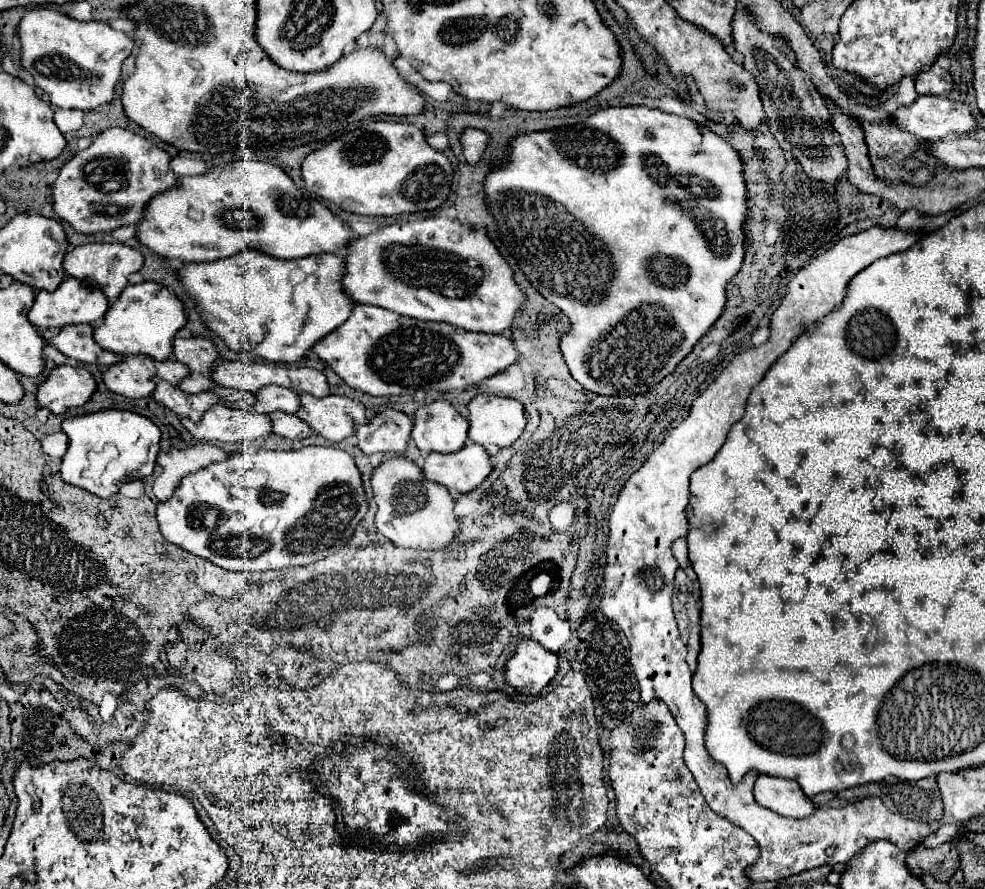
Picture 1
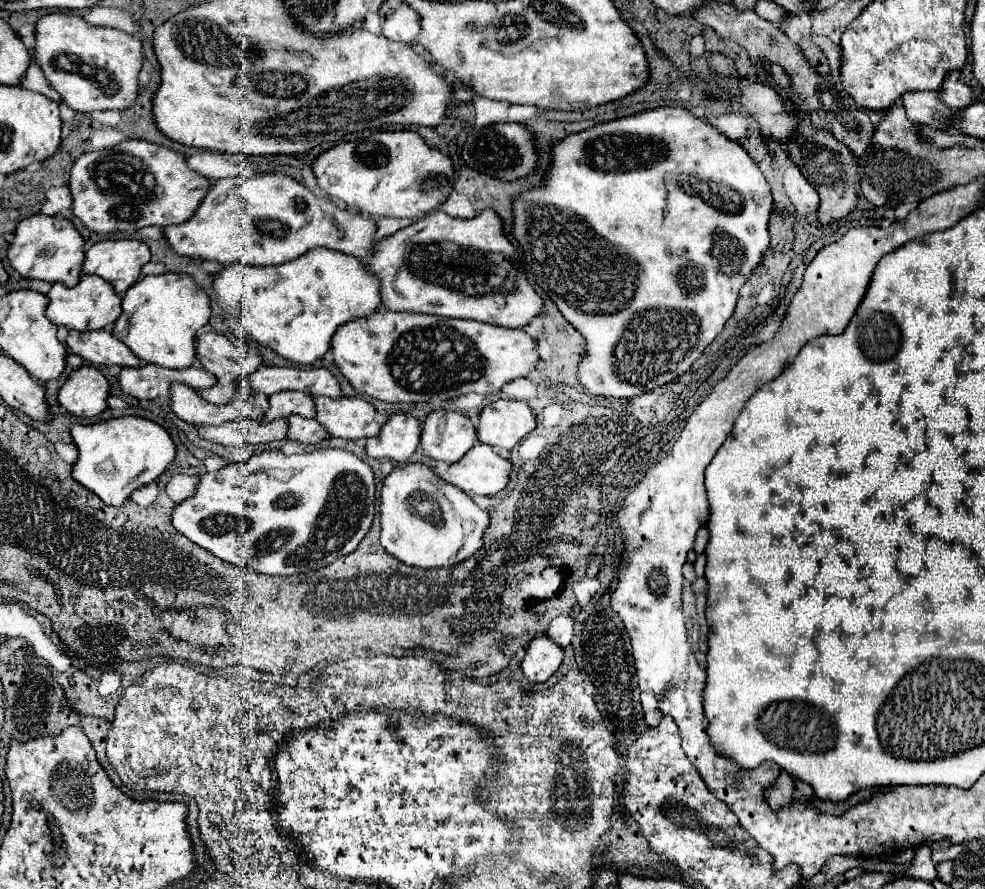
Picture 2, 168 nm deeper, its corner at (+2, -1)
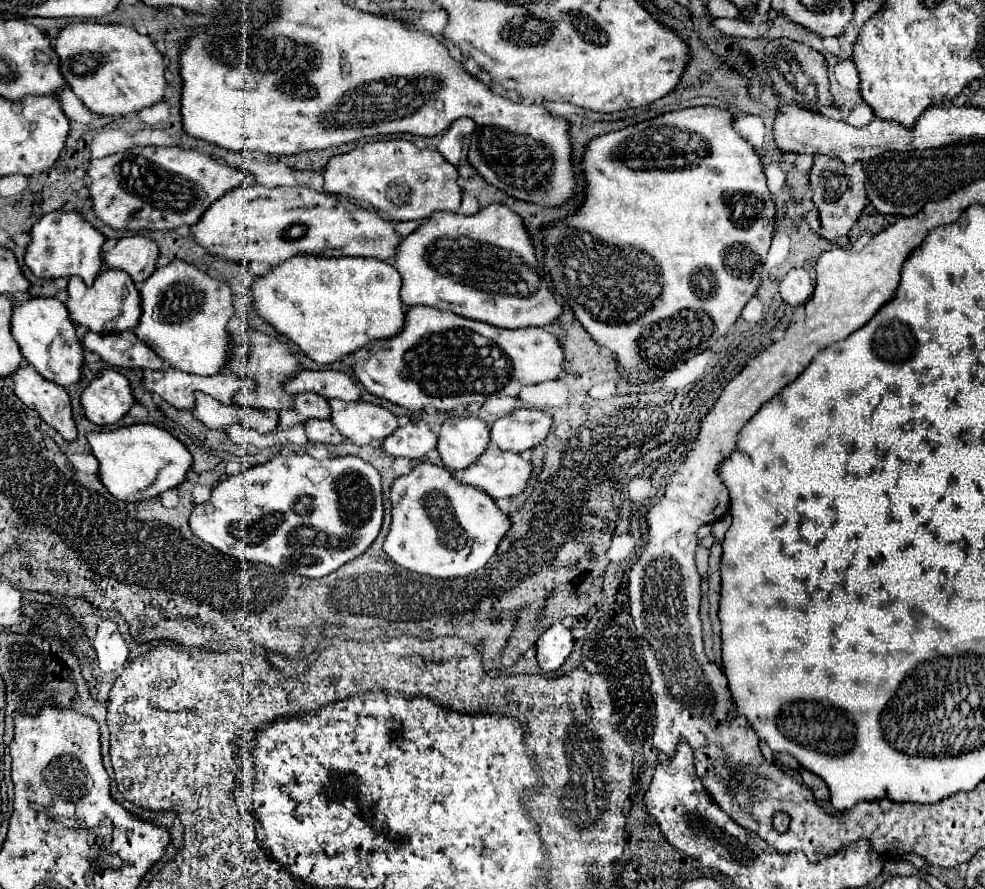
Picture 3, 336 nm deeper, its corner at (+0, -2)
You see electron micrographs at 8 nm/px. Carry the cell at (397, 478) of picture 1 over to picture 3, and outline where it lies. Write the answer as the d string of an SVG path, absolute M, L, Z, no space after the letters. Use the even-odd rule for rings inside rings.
M420 463L408 475L398 477L390 489L390 501L392 525L384 541L384 551L400 567L406 567L408 571L420 575L430 575L434 579L456 579L478 571L490 561L490 557L496 553L500 541L510 529L508 515L498 509L498 505L486 491L460 483L448 469L432 463Z

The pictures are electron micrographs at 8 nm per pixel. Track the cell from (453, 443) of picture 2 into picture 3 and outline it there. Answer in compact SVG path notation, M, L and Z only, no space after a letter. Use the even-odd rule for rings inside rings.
M452 417L442 425L438 451L450 471L470 467L488 447L490 429L478 417Z

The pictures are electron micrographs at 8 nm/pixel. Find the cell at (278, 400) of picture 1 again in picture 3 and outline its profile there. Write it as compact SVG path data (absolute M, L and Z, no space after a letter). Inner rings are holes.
M300 393L294 395L294 411L280 411L278 429L286 431L298 423L306 423L310 419L330 419L328 399L316 393Z

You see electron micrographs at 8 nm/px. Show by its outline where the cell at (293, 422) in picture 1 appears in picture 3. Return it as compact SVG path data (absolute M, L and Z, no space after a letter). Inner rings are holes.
M310 419L304 423L308 439L312 443L332 443L332 445L340 445L344 441L344 437L340 435L340 431L332 425L332 421L326 419Z

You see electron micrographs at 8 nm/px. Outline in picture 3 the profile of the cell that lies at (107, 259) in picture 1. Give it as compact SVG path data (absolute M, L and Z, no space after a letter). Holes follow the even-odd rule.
M140 235L124 237L116 243L114 249L104 253L106 267L126 271L138 287L154 273L156 259L158 259L158 245L152 239Z

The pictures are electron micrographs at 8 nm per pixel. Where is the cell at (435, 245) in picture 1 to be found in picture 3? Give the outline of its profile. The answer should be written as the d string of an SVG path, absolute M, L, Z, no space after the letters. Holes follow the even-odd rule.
M492 203L474 215L438 213L420 225L412 235L402 239L396 251L394 267L402 275L402 301L408 307L430 305L452 311L460 317L484 321L500 329L520 329L528 325L550 325L562 315L562 305L554 299L546 271L536 261L534 245L524 221L506 205Z

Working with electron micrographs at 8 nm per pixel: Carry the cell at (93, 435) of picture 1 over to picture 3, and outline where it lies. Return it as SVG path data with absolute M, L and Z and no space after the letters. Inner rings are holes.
M130 425L114 431L90 433L88 443L100 461L100 479L108 491L122 501L144 501L180 487L192 469L192 455L168 431L154 425Z

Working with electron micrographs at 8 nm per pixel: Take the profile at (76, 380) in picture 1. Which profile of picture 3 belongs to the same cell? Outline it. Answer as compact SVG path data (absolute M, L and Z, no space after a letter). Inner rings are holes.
M106 369L82 393L82 407L88 421L96 425L112 425L122 419L136 403L128 377Z

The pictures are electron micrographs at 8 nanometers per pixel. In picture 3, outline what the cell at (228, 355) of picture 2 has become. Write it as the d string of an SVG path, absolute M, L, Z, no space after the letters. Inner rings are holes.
M246 329L244 333L232 333L232 337L234 337L234 359L230 361L228 369L240 377L256 379L256 385L258 385L256 391L250 395L238 391L234 401L238 405L254 407L254 409L276 409L276 411L292 409L294 401L292 401L292 395L284 391L284 383L286 379L294 377L300 371L300 361L288 349L288 345L282 343L278 337L264 335L254 329Z

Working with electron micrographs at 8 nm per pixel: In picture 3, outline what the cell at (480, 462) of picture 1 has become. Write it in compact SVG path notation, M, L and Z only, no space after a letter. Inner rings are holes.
M490 443L482 457L464 469L462 481L482 487L494 499L516 497L526 489L532 471L534 467L530 461L522 459L518 453L500 451Z

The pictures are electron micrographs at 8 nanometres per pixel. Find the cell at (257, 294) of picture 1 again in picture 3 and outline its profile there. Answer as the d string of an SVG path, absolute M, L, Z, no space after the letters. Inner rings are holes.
M334 257L334 259L290 259L276 269L258 277L254 283L254 307L262 319L274 325L282 335L294 341L316 363L334 363L376 339L388 339L402 331L406 305L400 299L402 277L386 261L366 257Z

